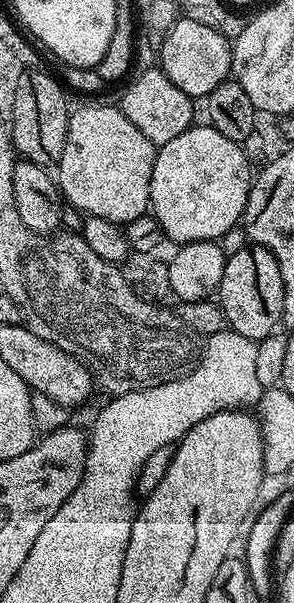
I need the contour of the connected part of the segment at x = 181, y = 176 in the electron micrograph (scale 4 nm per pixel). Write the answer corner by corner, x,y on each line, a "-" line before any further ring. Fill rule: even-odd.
208,126
188,128
179,138
160,145
156,149
151,170
151,190
149,206
151,214
159,222
161,235
166,241
174,240
174,245
203,242
204,240
220,241
232,228
241,224
241,215
245,213
249,191
255,179
251,161
245,155
245,149
231,138
223,138
219,130

